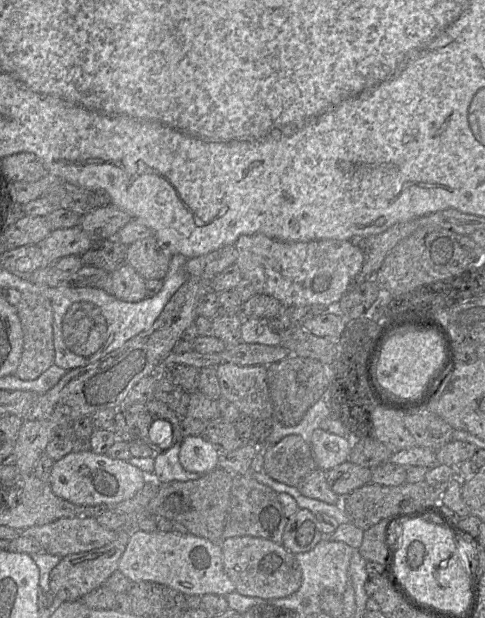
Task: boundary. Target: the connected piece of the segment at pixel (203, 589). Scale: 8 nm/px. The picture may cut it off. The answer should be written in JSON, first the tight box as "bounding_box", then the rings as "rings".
{"bounding_box":[118,531,235,596],"rings":[[[135,531],[119,561],[118,569],[131,582],[154,582],[177,590],[185,596],[214,594],[227,596],[235,585],[224,570],[220,542],[196,535],[171,532]]]}

